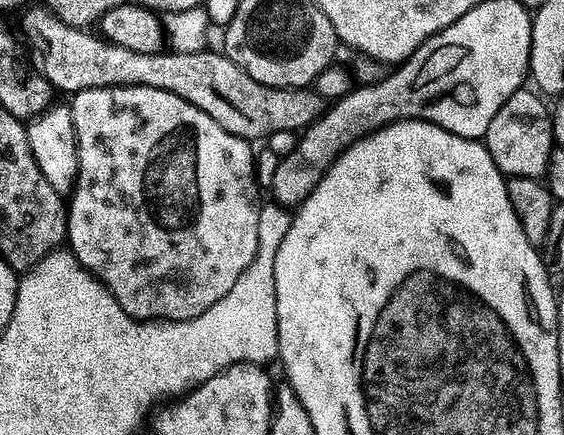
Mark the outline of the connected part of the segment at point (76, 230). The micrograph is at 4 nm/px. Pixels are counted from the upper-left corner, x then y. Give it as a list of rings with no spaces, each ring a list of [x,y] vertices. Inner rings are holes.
[[[142,84],[111,86],[110,88],[92,88],[82,92],[74,92],[71,96],[73,125],[77,139],[77,180],[67,200],[67,248],[73,257],[84,268],[93,273],[104,284],[105,289],[116,298],[119,306],[128,316],[137,320],[186,320],[203,314],[215,302],[219,302],[235,286],[239,274],[247,270],[247,266],[257,253],[259,236],[258,205],[253,204],[252,196],[257,192],[257,184],[253,181],[253,152],[250,141],[240,140],[235,134],[223,130],[215,118],[203,114],[199,106],[191,106],[179,94],[167,90],[155,90]]]

